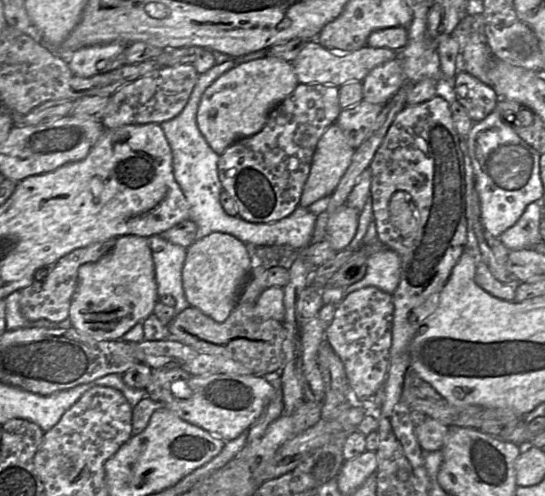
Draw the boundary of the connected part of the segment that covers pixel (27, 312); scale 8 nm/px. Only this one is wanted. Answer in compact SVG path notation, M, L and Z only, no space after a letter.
M111 238L76 249L61 258L53 266L38 271L32 284L20 290L20 310L22 315L30 321L46 319L54 323L61 323L68 320L71 300L77 287L79 267L100 260L112 250L116 241L117 238Z

